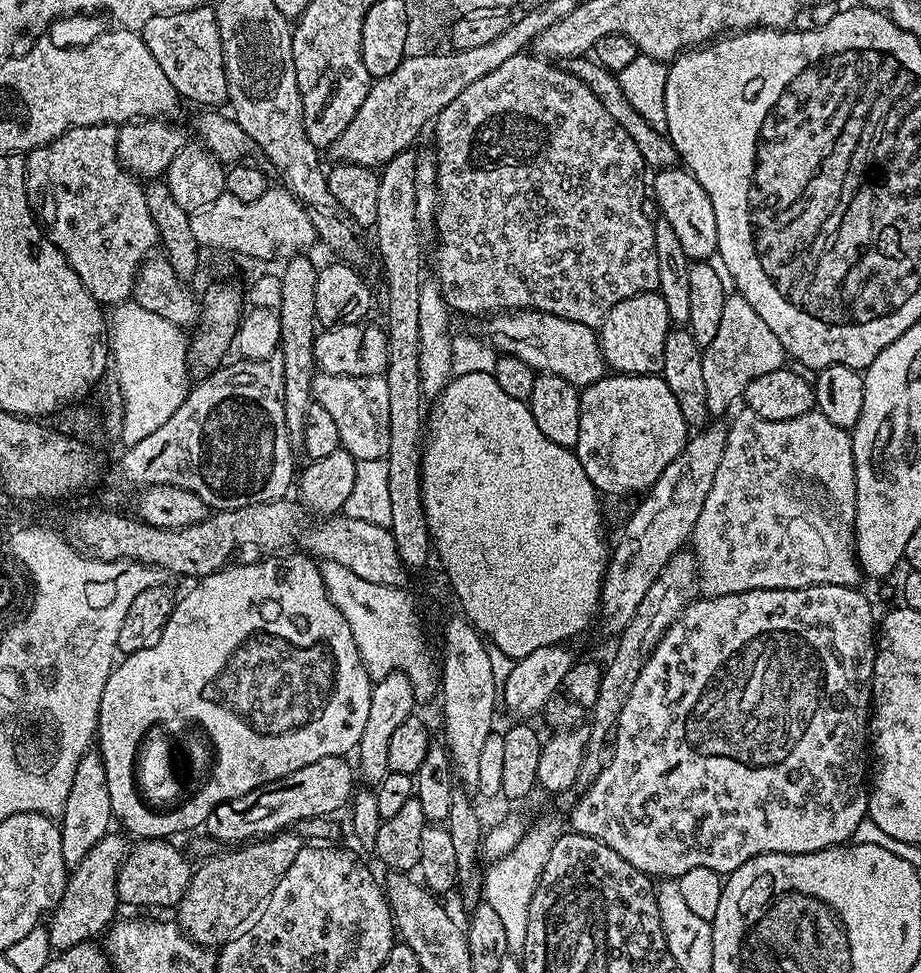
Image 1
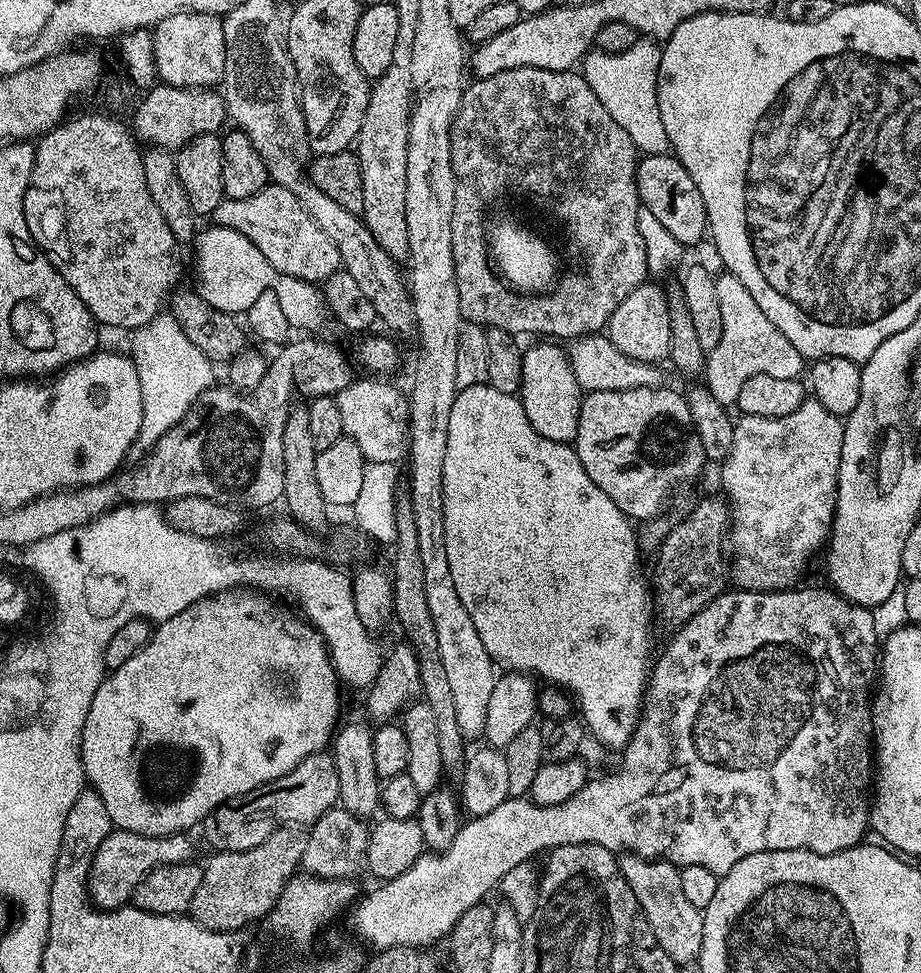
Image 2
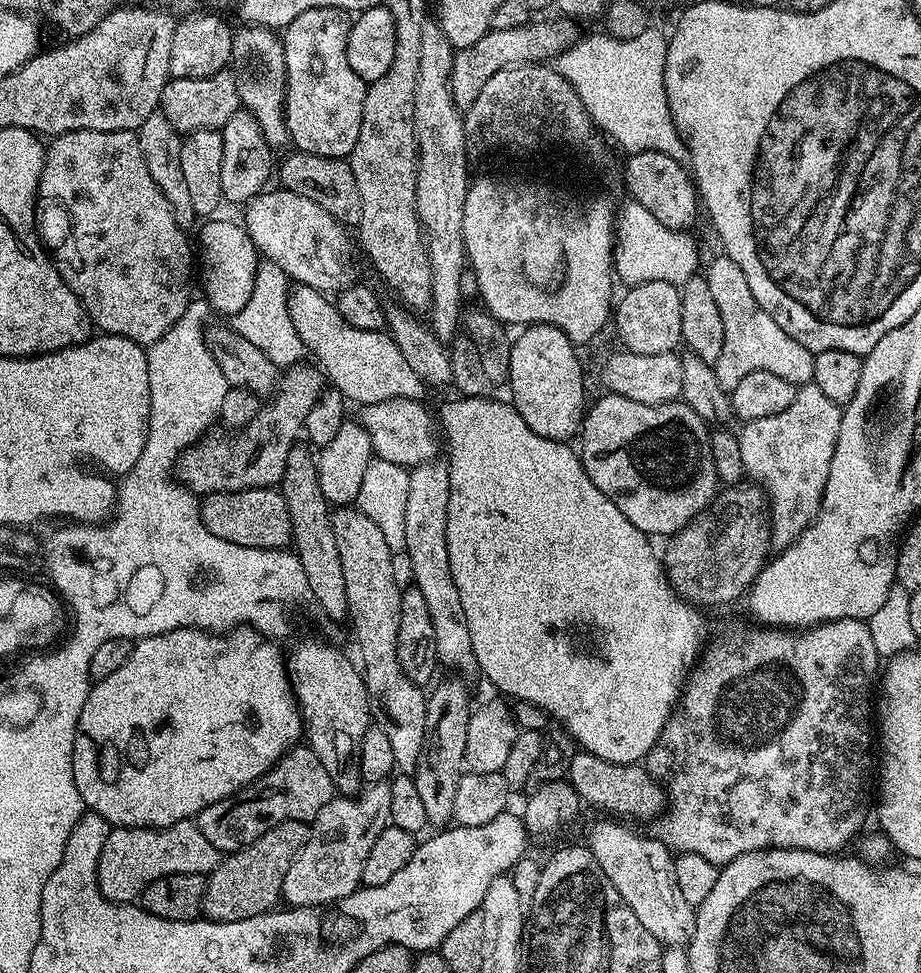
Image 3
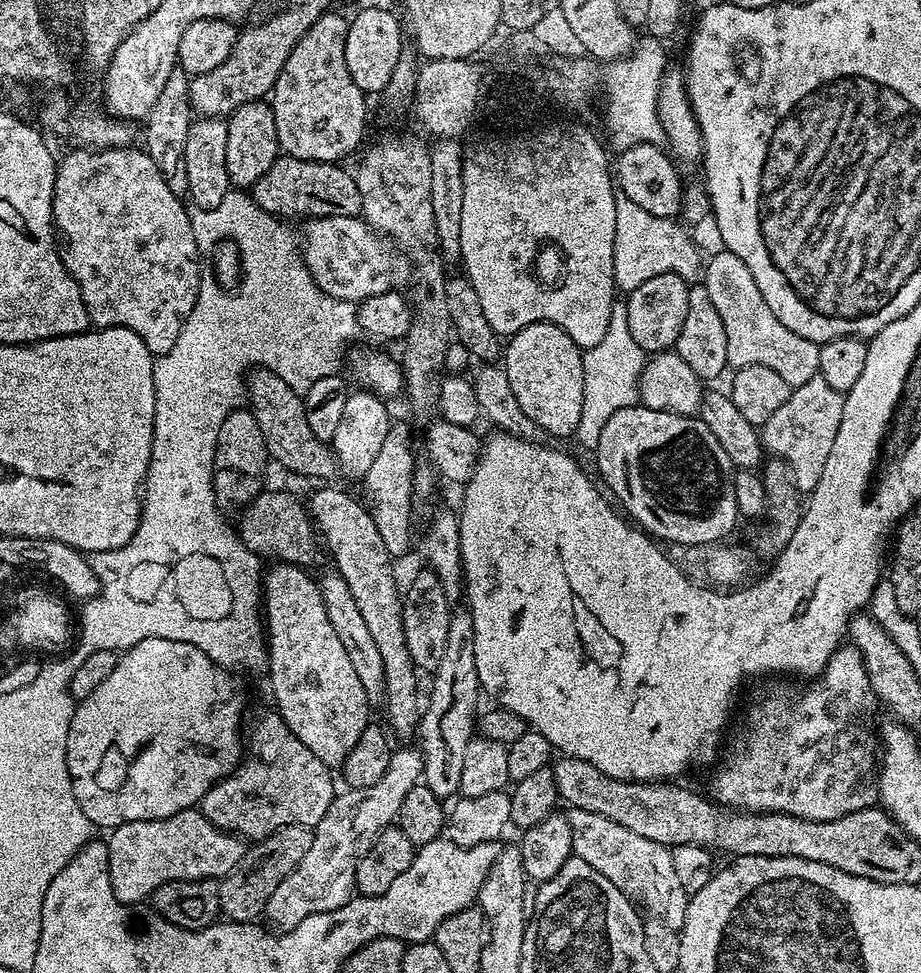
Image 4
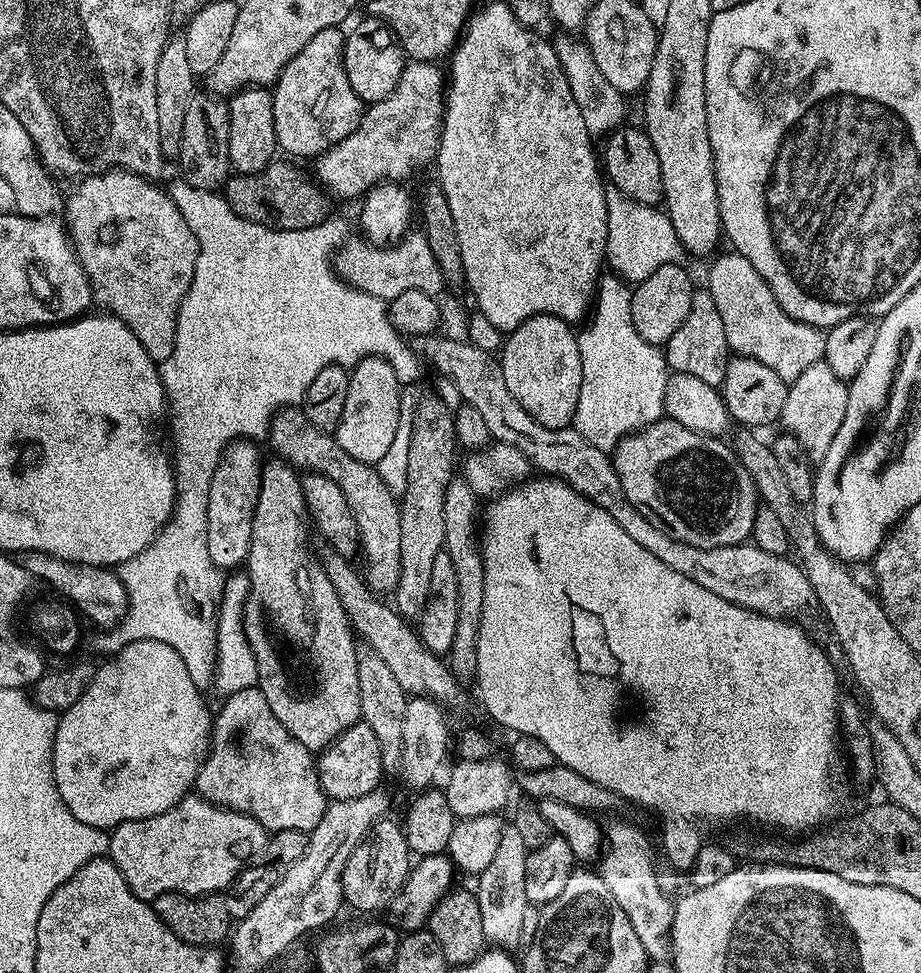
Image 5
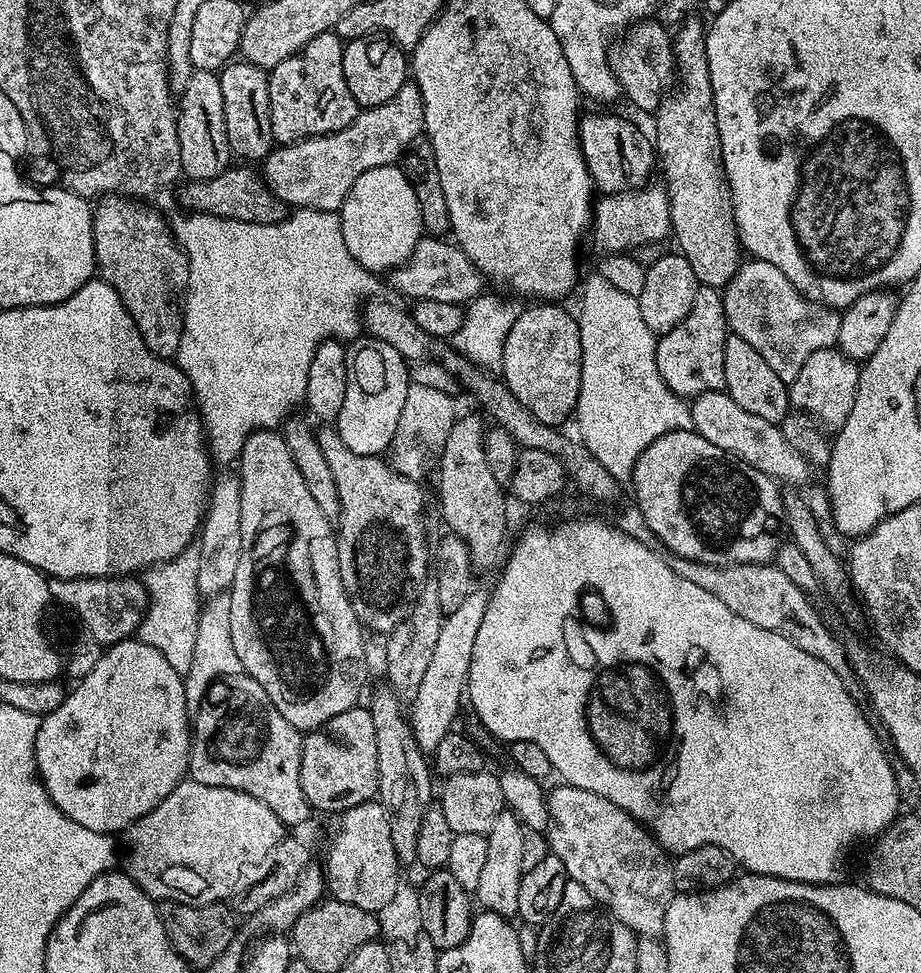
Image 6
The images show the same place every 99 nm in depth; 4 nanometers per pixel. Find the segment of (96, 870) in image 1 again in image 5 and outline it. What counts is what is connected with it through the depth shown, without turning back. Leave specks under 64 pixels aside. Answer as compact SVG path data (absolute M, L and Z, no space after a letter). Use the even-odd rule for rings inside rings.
M189 794L183 800L179 800L170 810L166 810L162 814L158 814L154 818L142 818L141 820L124 819L116 828L111 829L108 838L107 855L114 862L114 866L118 866L118 870L122 874L122 878L126 878L126 882L130 886L130 890L140 900L154 901L162 894L167 892L181 892L187 896L210 896L213 894L223 893L238 878L241 870L248 867L259 857L260 853L268 846L270 833L267 828L263 828L259 821L253 816L248 816L245 812L236 812L233 808L221 808L218 804L212 804L211 801L204 799L199 794Z

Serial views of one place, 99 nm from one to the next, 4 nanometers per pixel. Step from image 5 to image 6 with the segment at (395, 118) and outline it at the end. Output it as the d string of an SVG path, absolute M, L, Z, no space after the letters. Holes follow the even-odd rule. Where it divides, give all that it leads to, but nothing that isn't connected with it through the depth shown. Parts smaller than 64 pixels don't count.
M405 82L390 102L357 111L354 122L342 130L273 147L262 161L262 175L269 190L285 206L339 213L346 194L350 194L350 186L354 186L366 170L396 164L421 139L423 132L422 94L415 83Z

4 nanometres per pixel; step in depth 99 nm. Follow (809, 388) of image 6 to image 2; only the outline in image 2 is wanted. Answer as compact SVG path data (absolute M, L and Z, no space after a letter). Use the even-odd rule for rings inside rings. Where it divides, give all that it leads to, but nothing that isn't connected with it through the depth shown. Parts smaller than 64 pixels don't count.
M814 398L804 399L794 414L782 418L741 415L739 419L735 421L730 454L719 465L722 492L730 509L730 576L736 579L735 587L740 590L788 590L799 581L796 579L807 570L812 555L827 545L832 534L844 420L830 414Z

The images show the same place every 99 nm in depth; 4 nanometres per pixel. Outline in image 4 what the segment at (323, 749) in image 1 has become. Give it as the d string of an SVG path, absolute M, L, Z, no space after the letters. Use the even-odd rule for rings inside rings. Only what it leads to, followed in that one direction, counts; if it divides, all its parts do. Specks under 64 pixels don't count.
M146 638L142 642L138 642L132 648L127 649L117 659L114 671L108 675L106 682L102 682L102 686L98 686L98 690L94 690L94 694L90 694L85 700L79 701L76 704L76 713L72 715L72 721L70 722L70 730L68 731L68 737L66 738L66 766L70 770L70 782L72 788L76 791L76 797L78 798L78 806L82 810L82 814L92 817L92 823L97 829L104 828L103 830L111 830L122 826L126 822L146 822L147 820L161 820L162 818L170 818L174 814L178 814L178 796L184 798L187 808L196 808L199 805L201 798L206 794L206 790L213 788L219 780L224 779L225 776L230 775L231 772L240 765L242 759L242 732L240 736L240 715L244 712L244 696L241 689L235 686L233 683L228 684L228 679L225 679L225 675L221 667L217 666L206 654L202 654L202 650L198 650L194 646L190 646L186 642L174 642L170 638Z

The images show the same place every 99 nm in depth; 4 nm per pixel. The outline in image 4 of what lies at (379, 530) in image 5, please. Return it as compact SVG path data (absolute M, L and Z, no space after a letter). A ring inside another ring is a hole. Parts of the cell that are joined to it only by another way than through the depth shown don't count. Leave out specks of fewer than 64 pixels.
M257 367L252 374L246 380L246 404L254 418L258 418L269 457L296 476L317 476L320 482L331 481L328 479L338 472L336 456L325 441L314 438L310 422L306 422L303 395L286 386L268 368Z

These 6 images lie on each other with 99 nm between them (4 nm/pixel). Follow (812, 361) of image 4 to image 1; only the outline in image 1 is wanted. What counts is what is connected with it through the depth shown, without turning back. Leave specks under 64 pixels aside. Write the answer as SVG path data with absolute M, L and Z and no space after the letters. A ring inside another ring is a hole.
M729 294L726 298L726 306L722 306L722 326L718 326L714 342L710 342L703 353L702 374L706 378L708 406L713 413L730 407L732 400L739 401L754 378L770 374L770 370L778 370L786 364L784 347L782 342L778 342L774 330L758 318L754 306L750 306L750 302L739 294Z

